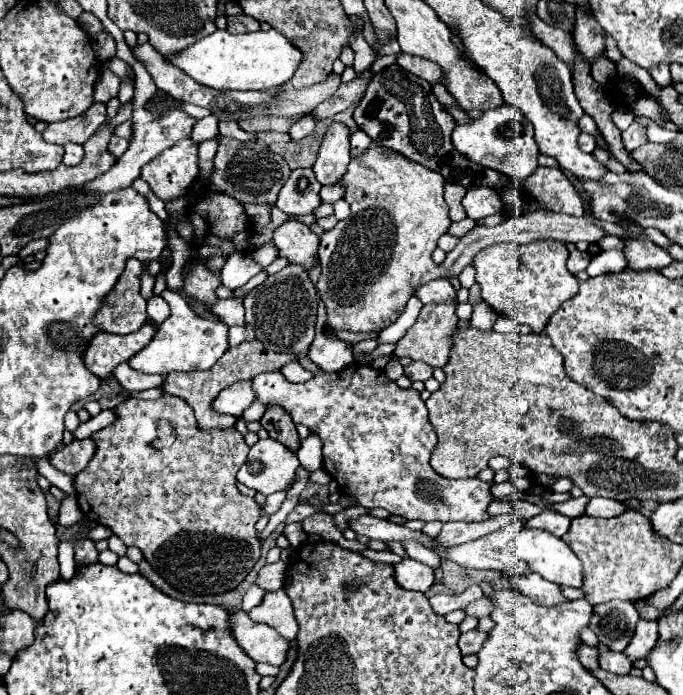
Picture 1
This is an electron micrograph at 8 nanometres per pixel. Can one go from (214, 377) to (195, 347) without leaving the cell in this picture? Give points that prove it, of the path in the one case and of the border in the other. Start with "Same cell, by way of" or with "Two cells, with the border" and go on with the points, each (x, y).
Two cells, with the border (165, 377), (170, 376), (173, 372), (207, 371), (209, 368), (214, 367), (215, 362), (225, 354), (228, 348)

